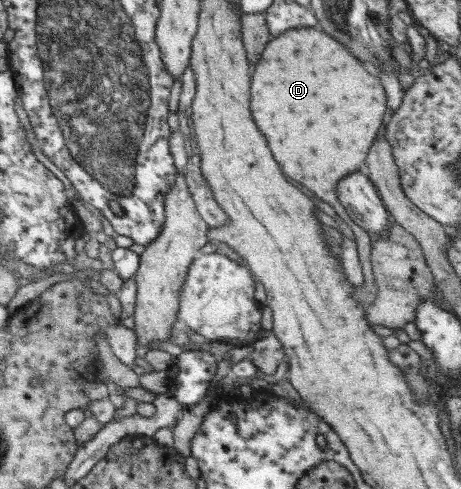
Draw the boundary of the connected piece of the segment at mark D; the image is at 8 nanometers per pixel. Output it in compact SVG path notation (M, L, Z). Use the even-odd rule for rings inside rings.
M309 27L303 29L291 29L273 39L263 53L263 59L259 61L255 69L253 79L253 105L251 111L255 115L255 123L259 123L259 129L267 135L271 149L275 151L275 159L279 159L279 165L283 171L294 181L304 186L317 198L333 208L335 214L341 218L351 229L358 261L361 266L364 284L353 288L353 298L367 309L371 308L378 300L379 287L375 279L371 264L372 237L361 227L355 224L341 204L338 198L339 181L351 173L361 169L361 163L367 161L367 155L374 147L377 133L381 131L381 125L385 121L388 107L388 93L379 75L371 75L365 69L355 55L347 51L339 41L331 39L331 35L323 31L315 31Z

